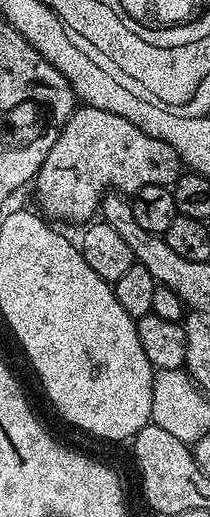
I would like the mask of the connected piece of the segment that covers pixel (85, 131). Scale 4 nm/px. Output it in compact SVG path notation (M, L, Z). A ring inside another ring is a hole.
M78 105L56 137L56 145L44 157L44 165L40 165L32 187L38 190L37 206L43 216L85 224L99 214L102 197L111 189L133 193L144 189L144 185L173 188L183 170L182 158L168 141L148 137L144 129L136 129L132 121L124 121L116 113Z

